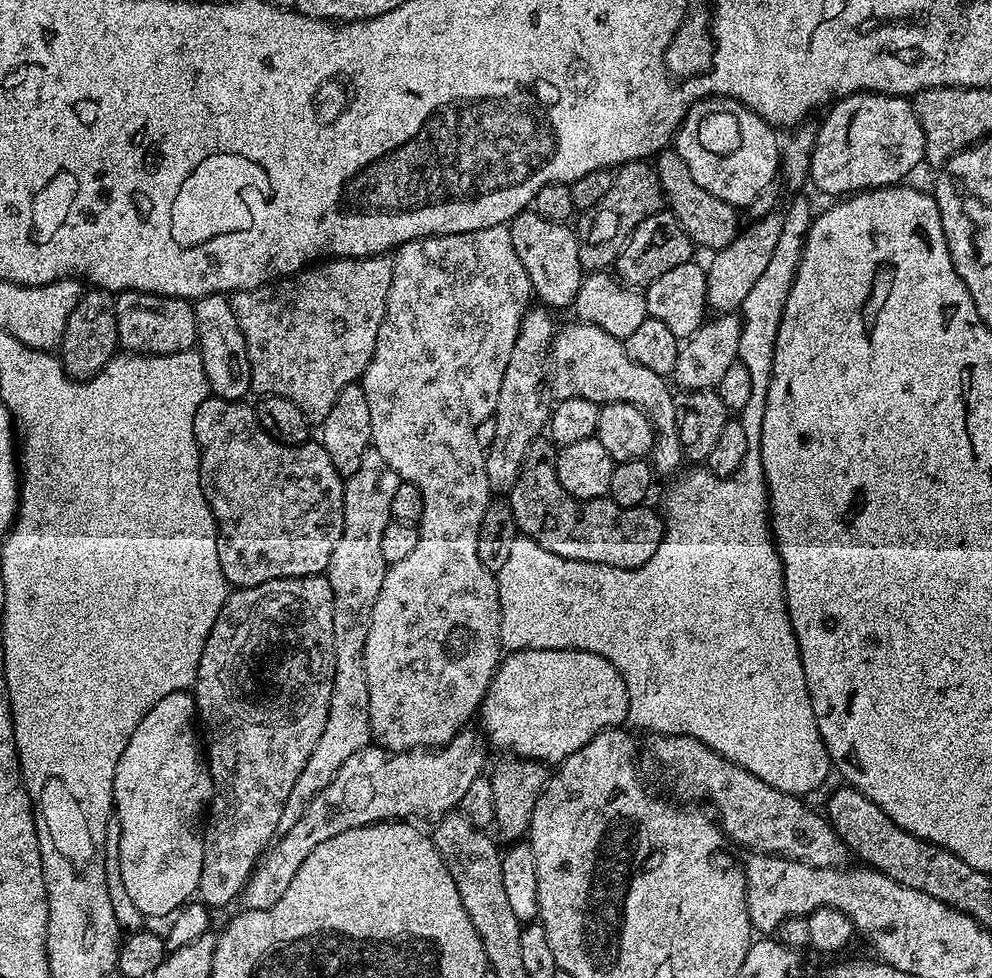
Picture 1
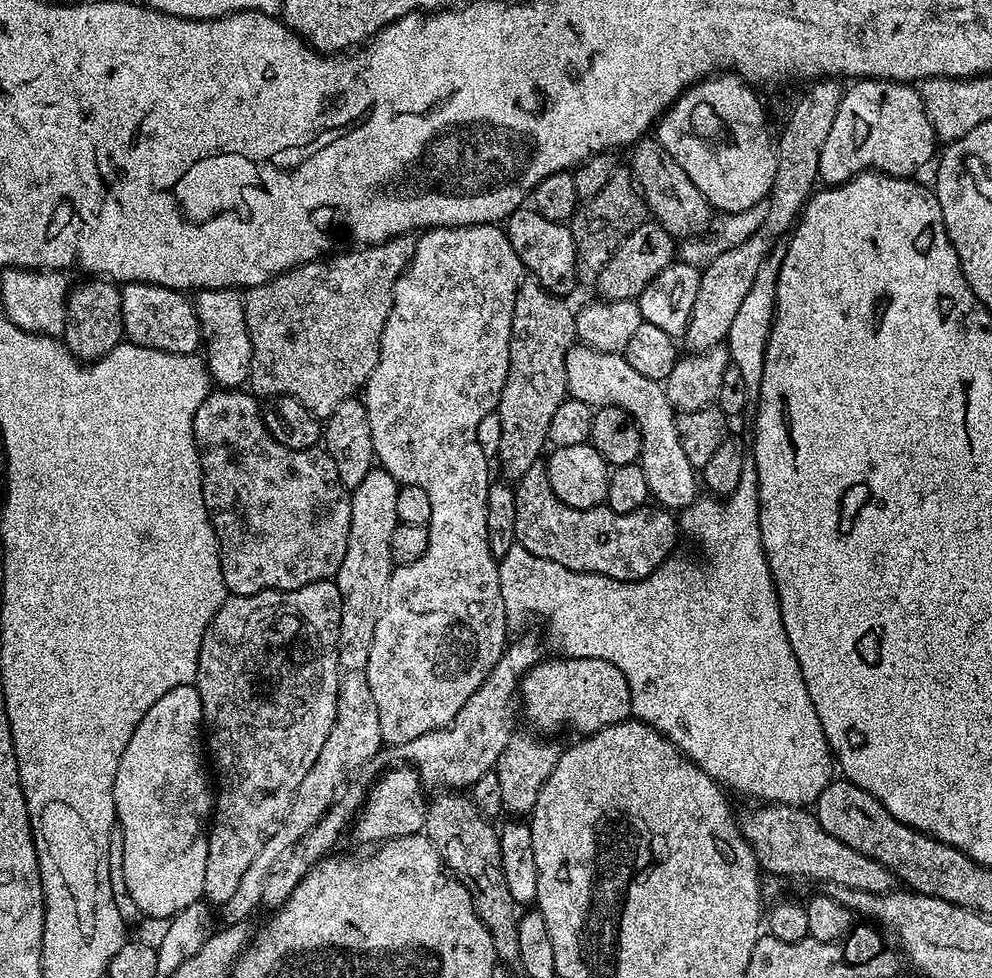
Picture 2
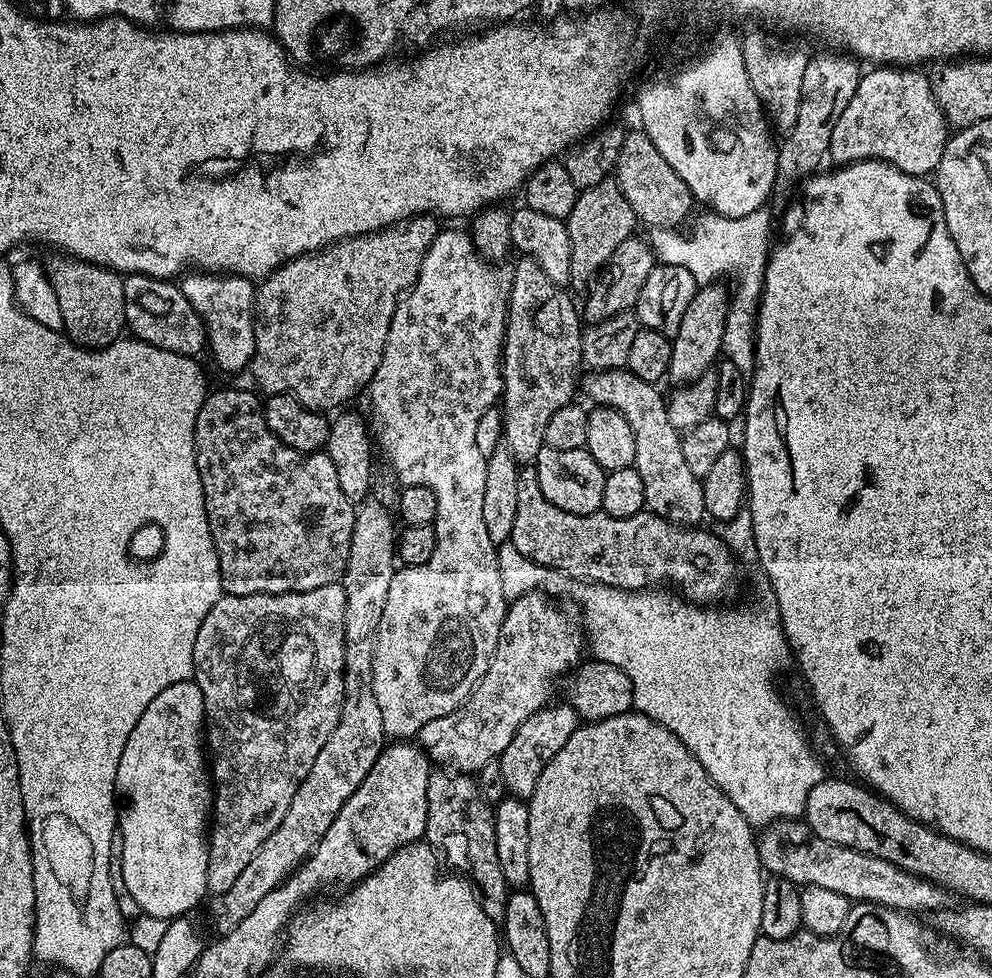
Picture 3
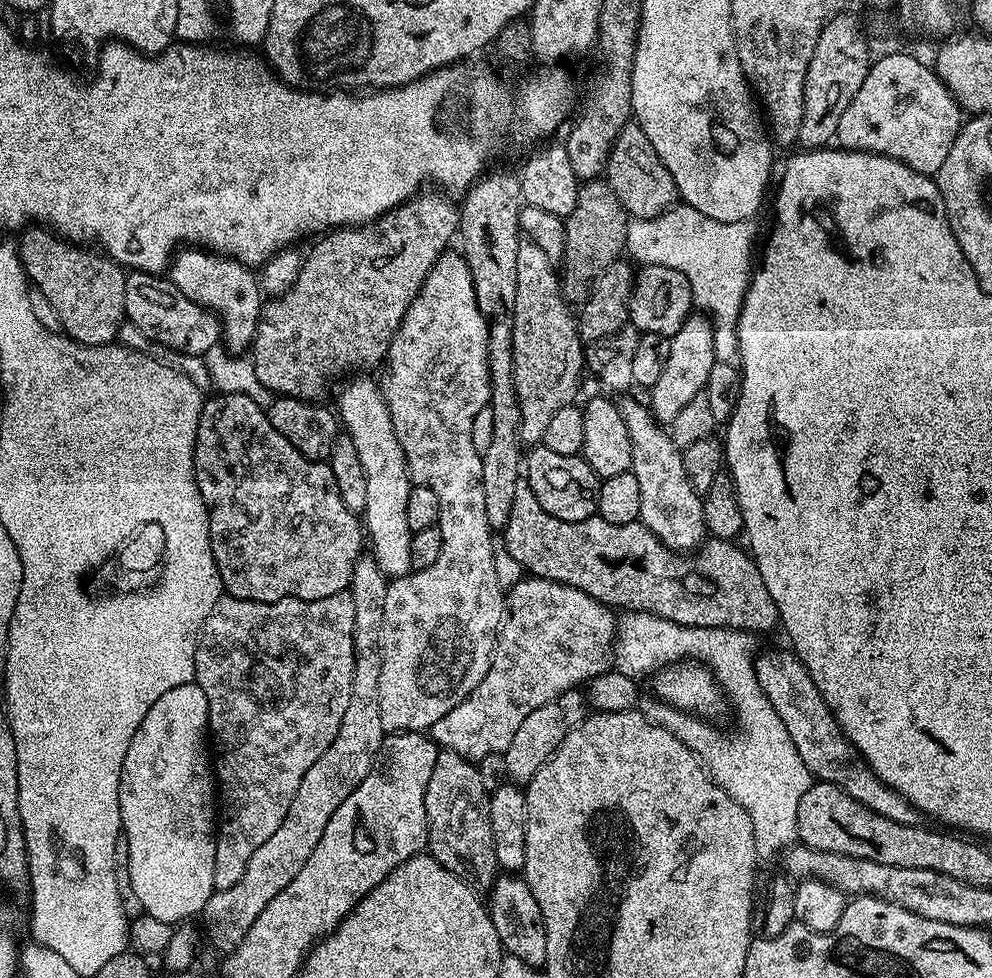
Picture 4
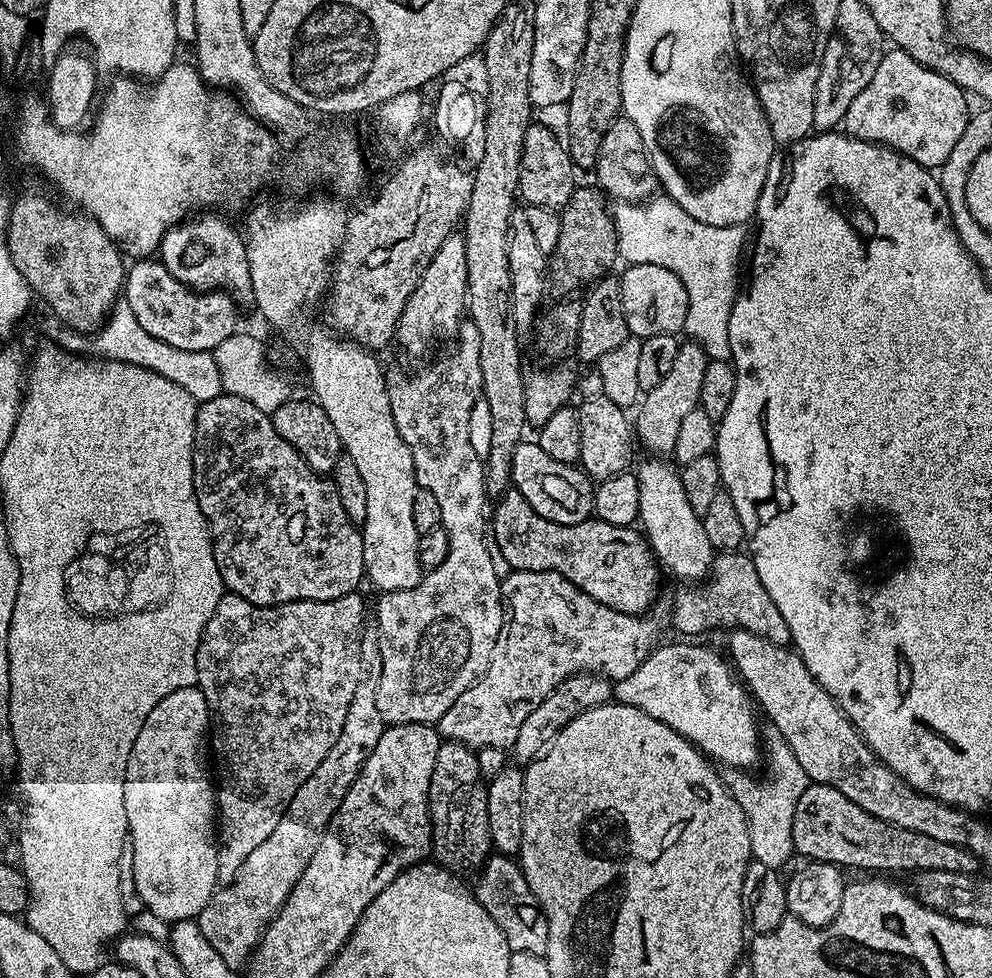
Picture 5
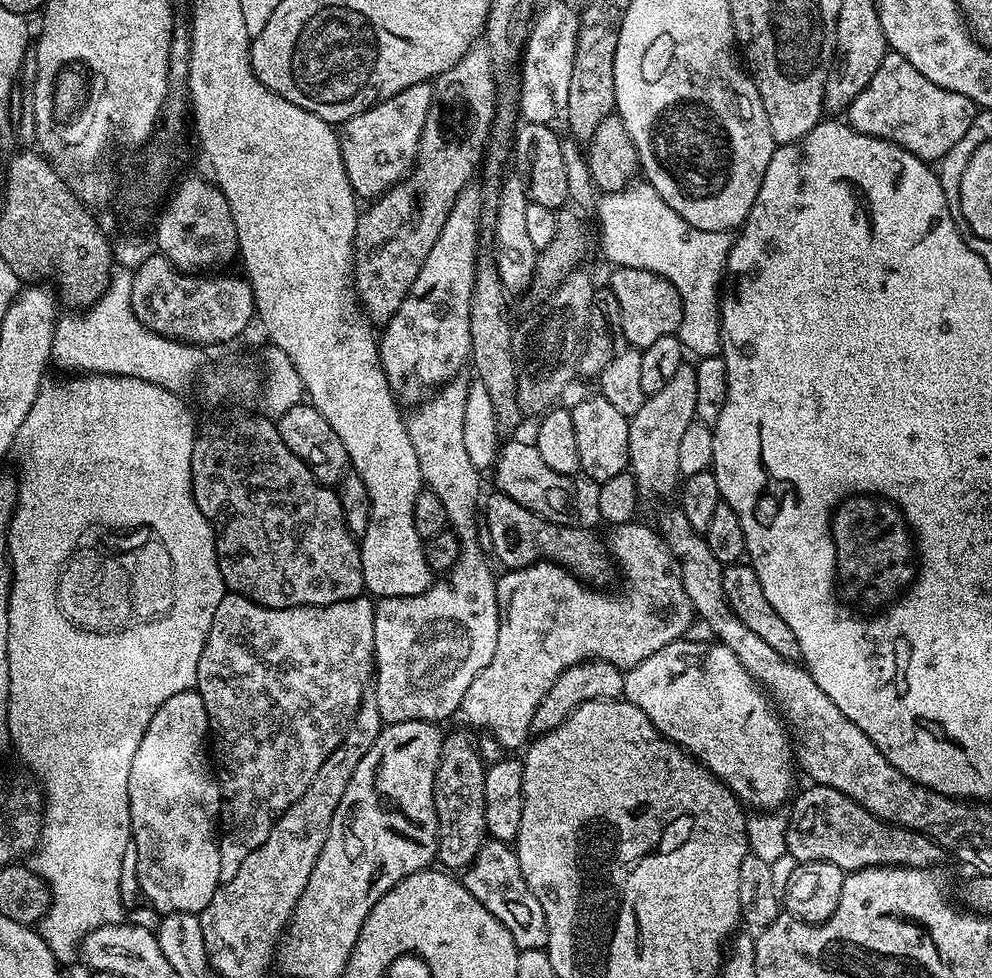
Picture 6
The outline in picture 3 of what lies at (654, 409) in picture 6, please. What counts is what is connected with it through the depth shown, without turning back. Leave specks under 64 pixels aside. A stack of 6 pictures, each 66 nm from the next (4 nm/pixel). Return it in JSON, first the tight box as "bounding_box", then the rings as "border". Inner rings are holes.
{"bounding_box":[667,282,729,385],"border":[[[709,282],[697,287],[694,298],[690,298],[690,306],[686,306],[686,314],[682,314],[682,323],[676,335],[671,337],[672,353],[667,379],[673,380],[673,385],[689,384],[717,363],[724,346],[729,303],[729,289],[724,289],[720,282]]]}

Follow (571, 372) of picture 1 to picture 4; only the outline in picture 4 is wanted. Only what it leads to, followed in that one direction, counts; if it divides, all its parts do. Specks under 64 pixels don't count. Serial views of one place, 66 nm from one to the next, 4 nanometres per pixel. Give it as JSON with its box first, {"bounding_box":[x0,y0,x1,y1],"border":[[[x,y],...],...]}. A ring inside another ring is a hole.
{"bounding_box":[618,394,706,553],"border":[[[624,394],[619,397],[618,403],[626,430],[630,433],[630,470],[634,478],[638,478],[642,497],[639,523],[648,527],[666,547],[675,552],[691,553],[706,539],[704,502],[701,493],[690,486],[683,451],[672,441],[671,431],[653,416],[651,407],[645,401],[643,404],[632,394]]]}

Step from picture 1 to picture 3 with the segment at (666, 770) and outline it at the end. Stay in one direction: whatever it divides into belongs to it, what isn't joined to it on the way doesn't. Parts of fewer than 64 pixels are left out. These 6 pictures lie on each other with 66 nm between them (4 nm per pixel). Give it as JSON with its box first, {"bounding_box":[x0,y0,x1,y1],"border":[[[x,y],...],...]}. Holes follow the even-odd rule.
{"bounding_box":[758,819,953,914],"border":[[[803,819],[777,820],[761,832],[764,833],[758,836],[760,866],[773,877],[789,880],[797,886],[822,886],[825,890],[846,894],[853,902],[881,904],[883,908],[905,914],[931,914],[953,907],[953,893],[942,886],[918,878],[902,870],[902,866],[886,862],[886,858],[874,858],[874,854],[862,854],[862,850],[826,842],[826,838],[815,836]]]}

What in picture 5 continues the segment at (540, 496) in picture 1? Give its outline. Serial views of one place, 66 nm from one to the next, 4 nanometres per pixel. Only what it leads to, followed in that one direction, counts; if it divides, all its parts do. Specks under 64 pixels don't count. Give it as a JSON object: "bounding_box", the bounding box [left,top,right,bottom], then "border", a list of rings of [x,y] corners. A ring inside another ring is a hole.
{"bounding_box":[490,487,791,645],"border":[[[509,487],[495,504],[496,513],[490,516],[490,536],[498,550],[502,550],[502,558],[506,558],[509,569],[517,572],[557,572],[590,594],[590,598],[602,602],[602,606],[610,606],[610,610],[618,610],[622,614],[639,616],[647,613],[647,608],[655,602],[661,569],[652,555],[652,547],[635,527],[610,526],[595,518],[577,524],[550,522],[550,518],[542,518],[542,514],[538,514],[538,510],[534,510],[534,506],[530,506],[530,502],[526,502],[520,491],[513,487]],[[740,550],[719,553],[712,561],[712,570],[706,577],[706,583],[689,588],[692,588],[689,592],[677,594],[676,605],[672,608],[672,620],[684,635],[681,637],[696,638],[699,632],[708,632],[711,628],[741,628],[750,634],[758,634],[758,638],[766,638],[766,642],[791,645],[790,626],[786,626],[786,618],[782,618],[766,586],[762,586],[762,578],[758,578],[758,570],[754,570],[751,555]]]}

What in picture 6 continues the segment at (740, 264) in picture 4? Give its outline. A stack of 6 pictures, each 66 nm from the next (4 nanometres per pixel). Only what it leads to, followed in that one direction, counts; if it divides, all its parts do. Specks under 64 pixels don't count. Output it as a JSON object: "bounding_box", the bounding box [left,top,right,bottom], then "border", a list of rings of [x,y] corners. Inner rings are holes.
{"bounding_box":[599,182,734,357],"border":[[[632,182],[627,186],[618,188],[614,192],[603,193],[599,197],[600,204],[600,244],[604,247],[604,256],[609,260],[609,265],[617,268],[637,268],[638,270],[650,270],[654,274],[658,274],[662,278],[666,278],[666,282],[670,282],[670,286],[674,286],[674,290],[678,290],[678,294],[682,298],[682,322],[680,323],[679,337],[680,343],[683,344],[685,353],[691,354],[693,357],[702,356],[718,356],[721,355],[720,350],[720,297],[722,295],[722,281],[726,276],[728,267],[728,251],[732,248],[734,239],[732,232],[715,232],[714,230],[698,230],[694,226],[690,226],[690,222],[686,222],[674,210],[670,210],[670,206],[666,206],[666,202],[662,202],[662,198],[647,182]]]}

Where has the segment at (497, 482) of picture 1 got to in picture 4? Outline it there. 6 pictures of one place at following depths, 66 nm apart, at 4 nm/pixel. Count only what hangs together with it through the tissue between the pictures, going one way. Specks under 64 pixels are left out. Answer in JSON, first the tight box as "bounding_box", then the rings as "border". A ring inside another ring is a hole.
{"bounding_box":[511,243,586,446],"border":[[[520,243],[511,318],[512,353],[514,390],[518,390],[520,411],[520,439],[528,446],[539,445],[554,414],[577,399],[580,375],[586,372],[586,344],[580,338],[578,316],[564,295],[557,269],[555,272],[552,268],[555,268],[554,261],[546,258],[538,245]]]}

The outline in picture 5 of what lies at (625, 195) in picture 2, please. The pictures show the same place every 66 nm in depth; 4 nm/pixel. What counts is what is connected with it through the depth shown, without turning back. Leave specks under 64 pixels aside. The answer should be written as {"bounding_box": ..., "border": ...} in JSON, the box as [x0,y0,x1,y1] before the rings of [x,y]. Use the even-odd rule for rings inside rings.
{"bounding_box":[550,187,618,292],"border":[[[577,187],[570,202],[559,213],[558,246],[554,246],[550,253],[550,280],[564,292],[572,292],[580,287],[583,289],[589,282],[603,277],[607,273],[604,271],[618,260],[616,221],[609,201],[603,191],[592,188]]]}

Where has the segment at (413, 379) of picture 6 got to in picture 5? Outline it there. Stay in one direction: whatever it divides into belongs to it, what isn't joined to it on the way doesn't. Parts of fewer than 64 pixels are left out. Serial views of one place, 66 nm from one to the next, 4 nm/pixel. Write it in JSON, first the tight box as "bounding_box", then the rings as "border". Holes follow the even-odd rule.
{"bounding_box":[395,234,468,356],"border":[[[453,234],[438,246],[438,254],[430,258],[430,266],[422,274],[414,294],[402,310],[395,339],[412,356],[420,356],[435,340],[444,340],[460,328],[460,319],[465,319],[468,302],[468,279],[466,278],[466,242],[463,235]]]}

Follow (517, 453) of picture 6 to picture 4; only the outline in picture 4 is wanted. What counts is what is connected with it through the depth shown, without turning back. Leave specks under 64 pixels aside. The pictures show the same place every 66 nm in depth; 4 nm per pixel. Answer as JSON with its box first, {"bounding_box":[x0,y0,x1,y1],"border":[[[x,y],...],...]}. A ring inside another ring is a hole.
{"bounding_box":[526,446,601,522],"border":[[[543,446],[533,447],[529,452],[532,453],[529,456],[527,453],[526,456],[526,479],[530,490],[534,490],[534,498],[538,498],[538,506],[542,506],[546,514],[554,514],[554,518],[562,518],[566,522],[582,522],[586,518],[597,515],[601,479],[584,461],[583,455],[558,454]]]}

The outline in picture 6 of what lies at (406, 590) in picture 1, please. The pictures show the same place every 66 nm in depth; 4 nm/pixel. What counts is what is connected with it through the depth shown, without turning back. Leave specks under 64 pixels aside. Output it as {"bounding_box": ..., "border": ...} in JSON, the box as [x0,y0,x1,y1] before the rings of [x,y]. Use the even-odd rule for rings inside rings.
{"bounding_box":[374,378,500,724],"border":[[[457,378],[454,380],[448,381],[447,384],[442,388],[436,389],[435,392],[432,393],[431,396],[428,397],[427,400],[424,401],[423,404],[419,405],[415,409],[416,412],[411,417],[410,415],[407,417],[406,423],[408,425],[408,433],[410,434],[410,442],[414,442],[414,454],[418,454],[418,466],[422,470],[422,478],[424,479],[424,484],[426,485],[427,491],[433,492],[434,494],[438,494],[438,498],[442,498],[442,506],[446,506],[446,518],[448,519],[448,528],[451,531],[455,532],[456,537],[459,538],[461,546],[460,546],[460,557],[458,558],[458,562],[455,564],[453,568],[446,573],[443,578],[437,579],[434,583],[431,584],[426,591],[422,594],[418,594],[417,596],[386,596],[383,597],[376,604],[376,613],[374,614],[374,650],[376,651],[374,657],[374,684],[376,680],[376,689],[374,689],[374,695],[376,697],[376,701],[378,702],[378,714],[382,714],[382,718],[384,719],[385,724],[397,724],[398,722],[410,722],[411,720],[431,720],[433,722],[441,722],[440,720],[444,720],[447,716],[455,717],[457,713],[460,711],[460,703],[462,702],[462,698],[466,694],[466,690],[470,690],[470,682],[474,682],[474,678],[478,678],[478,674],[481,670],[486,666],[486,662],[490,662],[490,658],[494,658],[494,646],[498,646],[498,626],[500,625],[500,597],[496,595],[496,582],[497,577],[495,575],[492,576],[492,568],[488,565],[489,557],[486,555],[484,557],[484,552],[482,549],[476,545],[476,524],[478,528],[478,505],[481,503],[482,495],[480,496],[480,474],[482,474],[481,469],[475,466],[474,463],[470,462],[469,455],[466,454],[465,449],[465,413],[466,413],[466,400],[467,400],[467,392],[469,387],[469,381],[464,378]]]}

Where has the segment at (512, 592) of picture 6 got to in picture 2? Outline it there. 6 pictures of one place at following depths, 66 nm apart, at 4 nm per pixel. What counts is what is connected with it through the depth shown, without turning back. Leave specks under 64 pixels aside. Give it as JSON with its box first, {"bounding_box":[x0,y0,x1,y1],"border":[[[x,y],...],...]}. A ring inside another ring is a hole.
{"bounding_box":[395,636,542,790],"border":[[[524,636],[521,640],[515,640],[505,647],[482,686],[478,686],[478,690],[470,694],[466,706],[462,706],[462,710],[454,714],[445,728],[430,730],[395,749],[396,756],[400,759],[397,761],[407,762],[415,768],[425,789],[437,784],[437,789],[440,790],[468,790],[474,782],[478,782],[478,778],[482,778],[482,774],[495,769],[502,750],[506,750],[514,734],[508,711],[512,704],[514,708],[520,679],[542,659],[534,637]]]}

